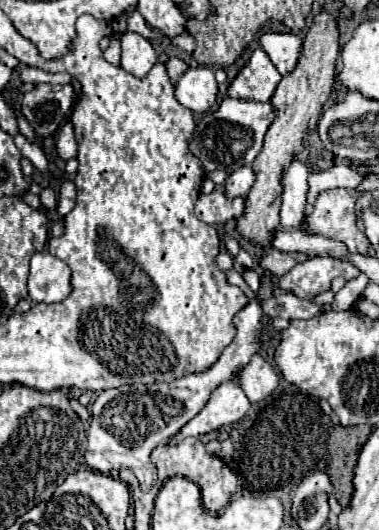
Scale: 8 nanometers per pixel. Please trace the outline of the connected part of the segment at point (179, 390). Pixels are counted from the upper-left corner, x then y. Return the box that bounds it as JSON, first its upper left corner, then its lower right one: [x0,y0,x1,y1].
[85,301,263,491]

